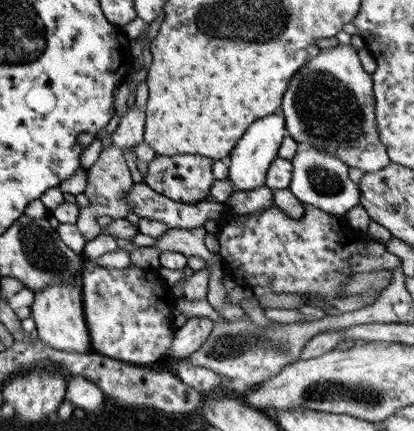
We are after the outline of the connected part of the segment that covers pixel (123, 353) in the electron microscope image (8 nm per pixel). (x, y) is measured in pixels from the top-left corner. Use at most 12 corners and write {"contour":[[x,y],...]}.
{"contour":[[82,270],[92,350],[162,360],[177,297],[157,270]]}

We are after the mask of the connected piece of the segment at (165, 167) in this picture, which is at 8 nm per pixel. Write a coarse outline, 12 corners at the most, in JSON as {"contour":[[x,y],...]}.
{"contour":[[156,154],[142,182],[170,200],[198,203],[213,159]]}

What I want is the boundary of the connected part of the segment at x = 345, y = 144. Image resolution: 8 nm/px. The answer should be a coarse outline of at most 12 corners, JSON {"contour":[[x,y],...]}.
{"contour":[[321,48],[285,88],[287,134],[349,168],[390,164],[357,50]]}

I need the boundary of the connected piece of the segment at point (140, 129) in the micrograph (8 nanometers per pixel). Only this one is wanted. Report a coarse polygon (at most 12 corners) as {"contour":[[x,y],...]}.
{"contour":[[134,105],[112,132],[112,142],[133,150],[144,142],[145,112]]}

